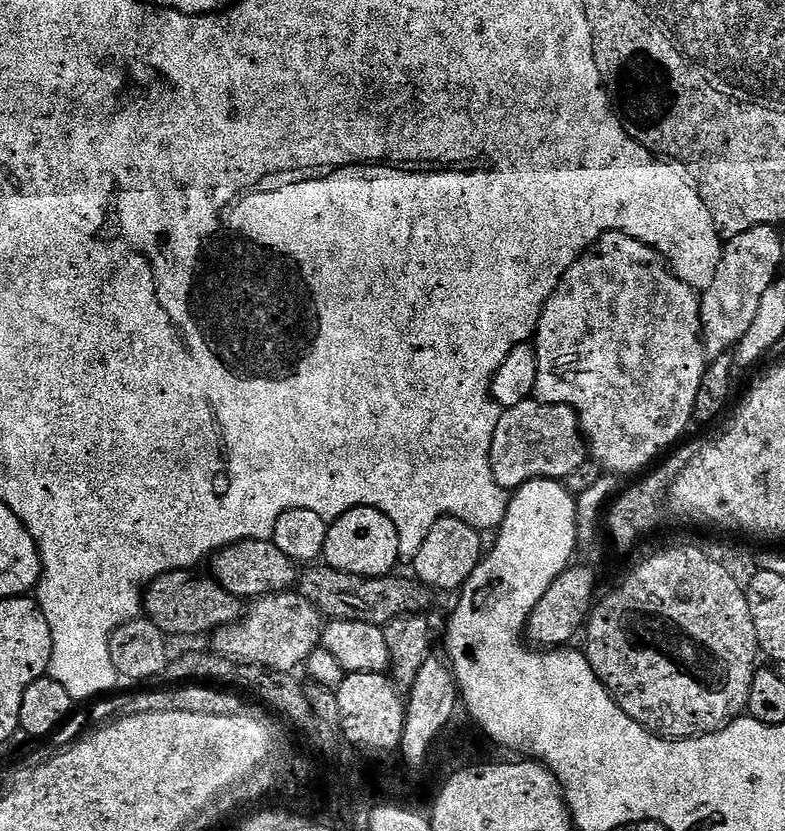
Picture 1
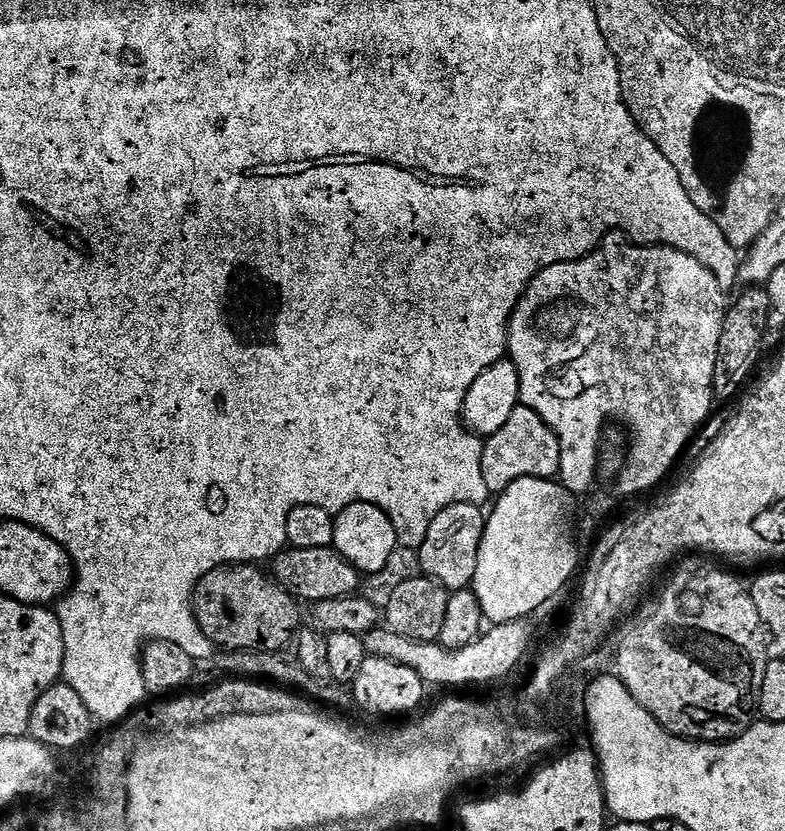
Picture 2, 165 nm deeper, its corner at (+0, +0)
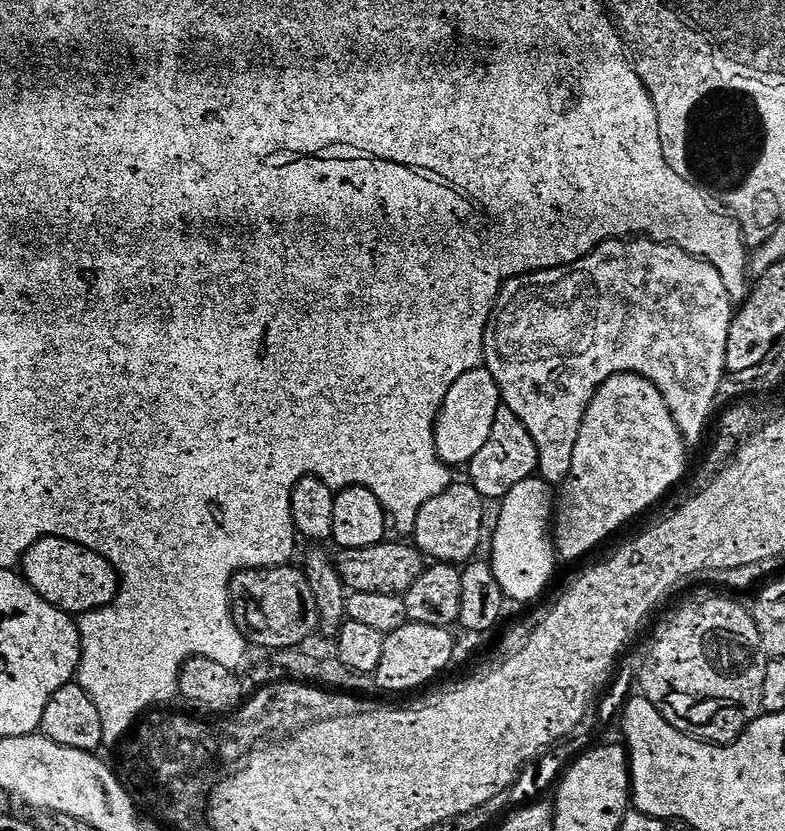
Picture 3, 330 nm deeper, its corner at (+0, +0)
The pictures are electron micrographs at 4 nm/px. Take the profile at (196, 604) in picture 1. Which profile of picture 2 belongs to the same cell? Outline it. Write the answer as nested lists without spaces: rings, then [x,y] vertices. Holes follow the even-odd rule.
[[[255,563],[219,564],[198,582],[192,595],[192,609],[198,626],[217,649],[279,652],[287,649],[288,643],[293,643],[301,627],[301,605],[265,569],[264,573],[260,568],[263,567]]]

